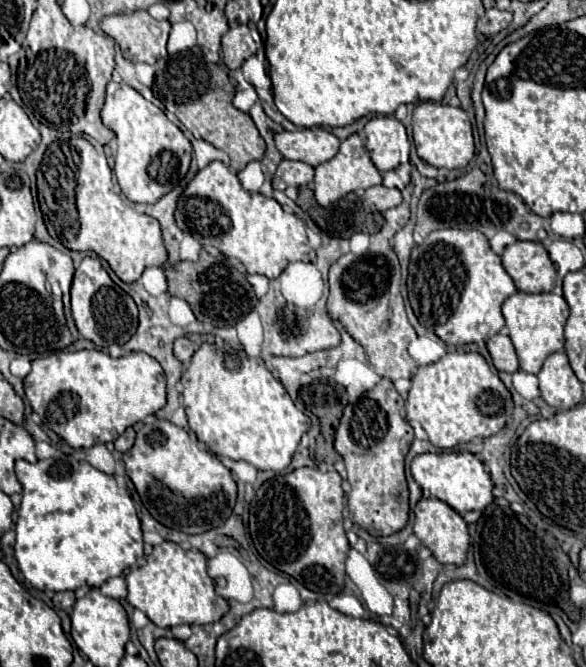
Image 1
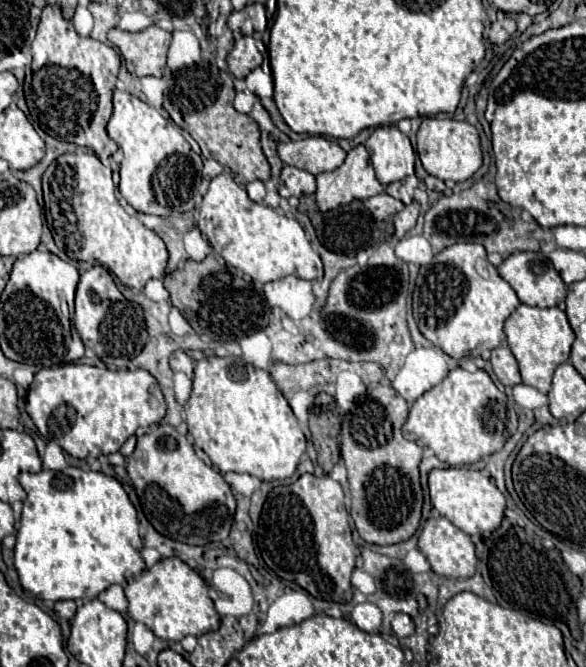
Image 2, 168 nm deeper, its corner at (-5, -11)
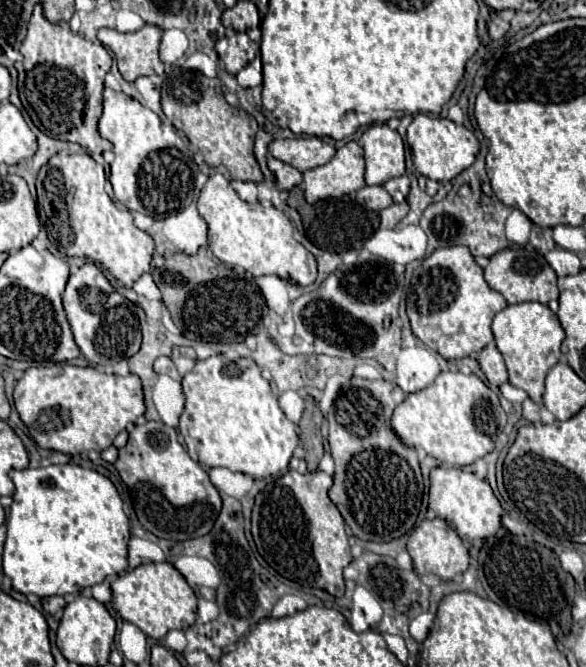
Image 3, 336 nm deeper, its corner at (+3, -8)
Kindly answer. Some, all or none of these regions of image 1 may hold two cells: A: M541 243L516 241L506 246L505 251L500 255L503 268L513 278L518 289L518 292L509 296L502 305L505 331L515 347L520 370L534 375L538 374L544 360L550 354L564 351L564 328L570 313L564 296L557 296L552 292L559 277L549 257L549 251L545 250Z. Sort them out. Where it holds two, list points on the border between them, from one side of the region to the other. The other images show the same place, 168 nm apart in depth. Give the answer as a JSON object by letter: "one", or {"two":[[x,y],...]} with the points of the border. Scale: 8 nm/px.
{"A":{"two":[[518,291],[535,292],[551,291]]}}

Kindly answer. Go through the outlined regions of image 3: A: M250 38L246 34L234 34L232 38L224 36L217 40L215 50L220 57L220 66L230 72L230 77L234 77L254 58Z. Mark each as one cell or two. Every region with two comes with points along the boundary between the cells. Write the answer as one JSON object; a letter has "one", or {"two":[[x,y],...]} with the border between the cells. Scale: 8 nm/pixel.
{"A":"one"}

